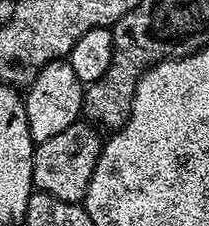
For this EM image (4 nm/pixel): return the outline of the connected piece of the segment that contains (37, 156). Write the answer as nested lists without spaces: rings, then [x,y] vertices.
[[[79,120],[64,128],[64,132],[52,136],[52,140],[37,143],[32,160],[35,187],[43,194],[56,196],[58,200],[81,203],[92,180],[92,172],[96,172],[96,164],[100,160],[100,152],[104,145],[103,135],[98,133],[100,130],[97,125]]]

